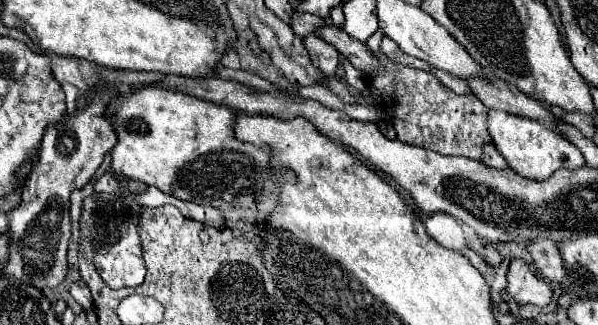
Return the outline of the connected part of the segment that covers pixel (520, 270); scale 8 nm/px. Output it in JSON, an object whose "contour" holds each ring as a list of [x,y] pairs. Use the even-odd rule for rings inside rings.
{"contour":[[[515,259],[509,265],[505,293],[517,305],[521,305],[521,301],[541,301],[541,305],[547,305],[551,295],[553,295],[549,283],[539,279],[529,269],[529,265],[525,261],[521,261],[521,259]]]}

